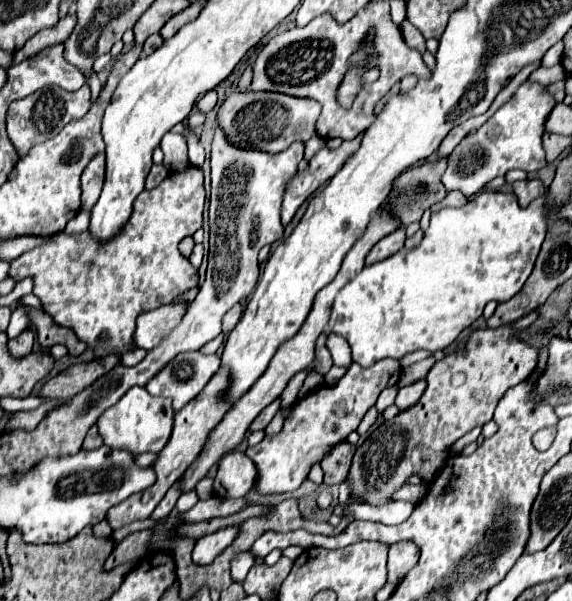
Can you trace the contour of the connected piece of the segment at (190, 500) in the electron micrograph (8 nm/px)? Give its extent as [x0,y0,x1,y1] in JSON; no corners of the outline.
[176,491,198,513]

